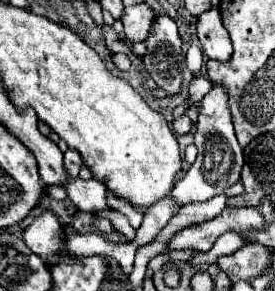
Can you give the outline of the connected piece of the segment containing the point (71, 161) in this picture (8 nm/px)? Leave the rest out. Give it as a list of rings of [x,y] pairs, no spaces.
[[[68,149],[68,151],[64,153],[63,163],[70,178],[77,178],[81,167],[84,165],[82,159],[80,159],[80,153],[78,153],[78,151],[72,151],[72,149]]]

